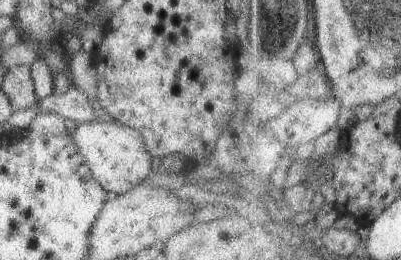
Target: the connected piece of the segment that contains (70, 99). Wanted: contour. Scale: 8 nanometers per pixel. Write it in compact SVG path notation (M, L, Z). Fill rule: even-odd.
M75 85L64 93L53 93L55 105L51 112L59 114L64 119L71 118L76 123L97 121L92 102Z

